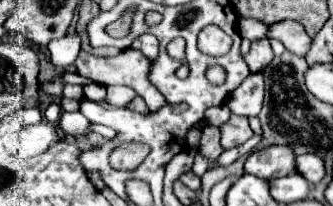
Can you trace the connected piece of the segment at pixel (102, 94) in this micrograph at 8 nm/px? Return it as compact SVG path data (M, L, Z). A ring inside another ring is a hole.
M98 84L84 86L84 98L94 100L94 102L106 102L106 88L98 86Z

